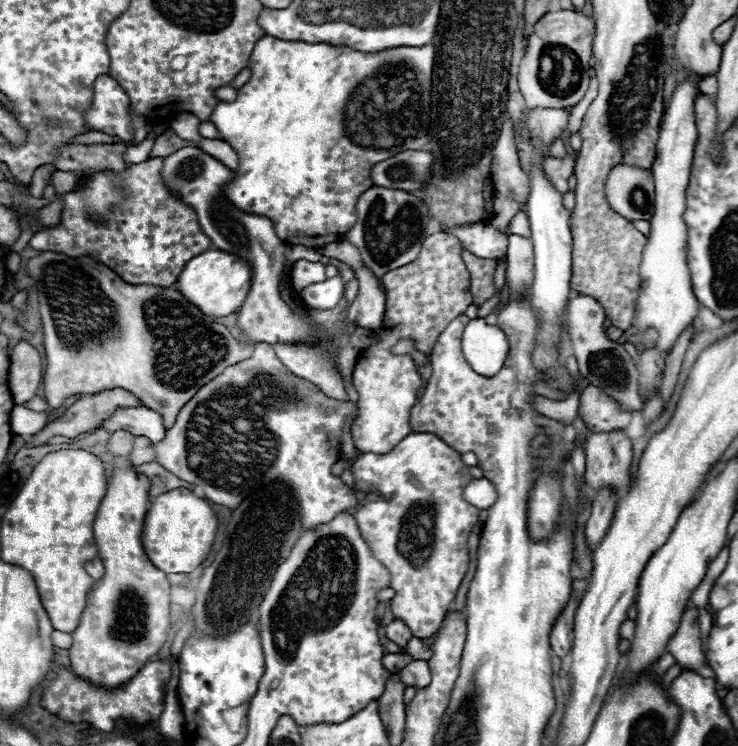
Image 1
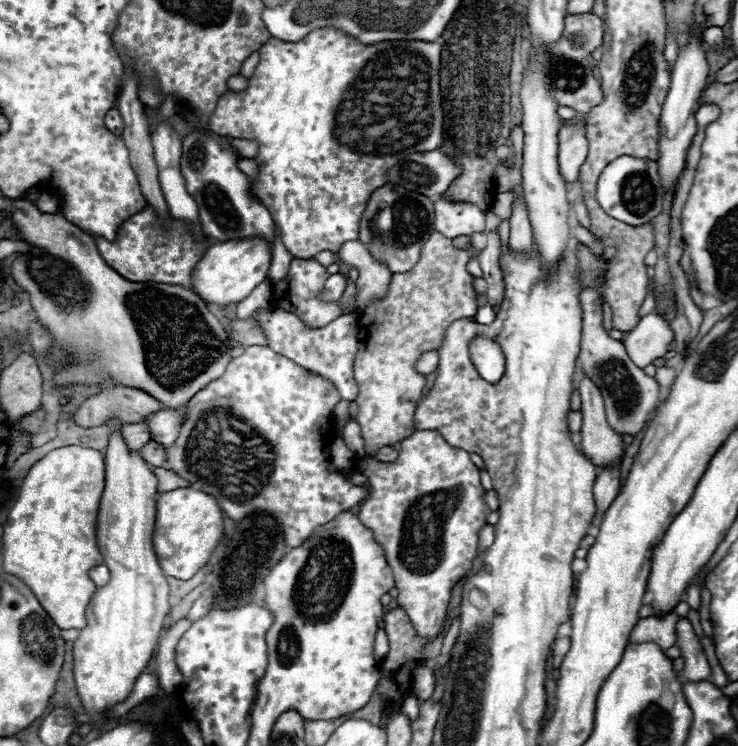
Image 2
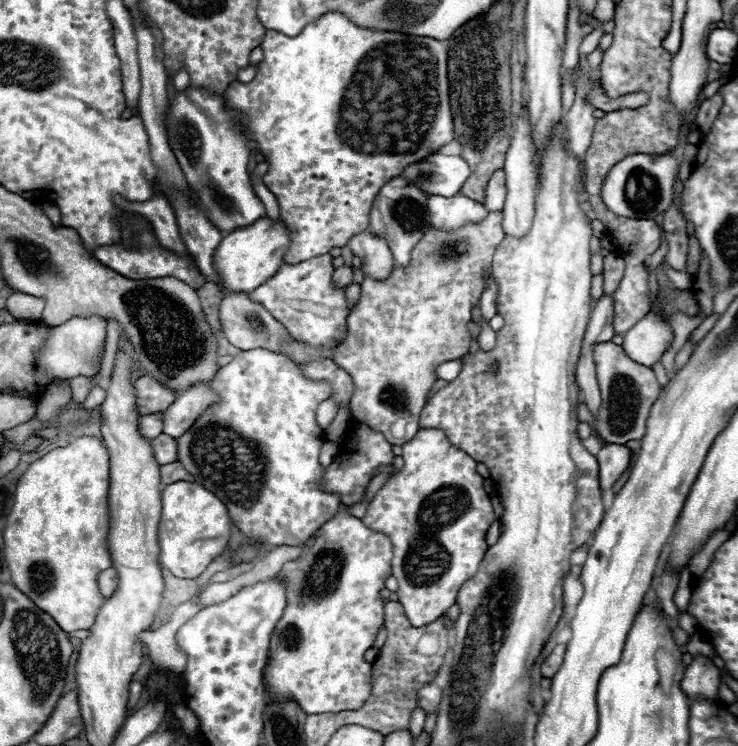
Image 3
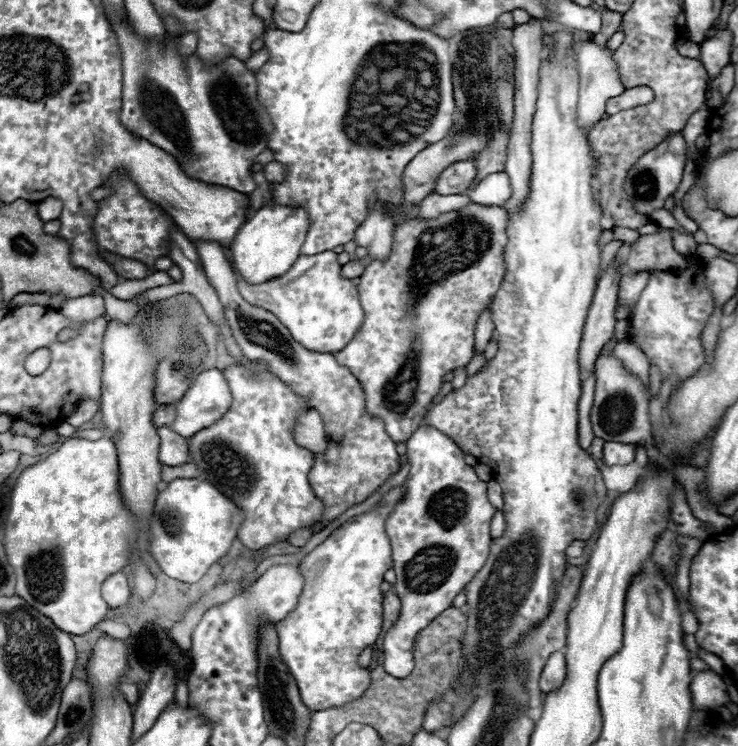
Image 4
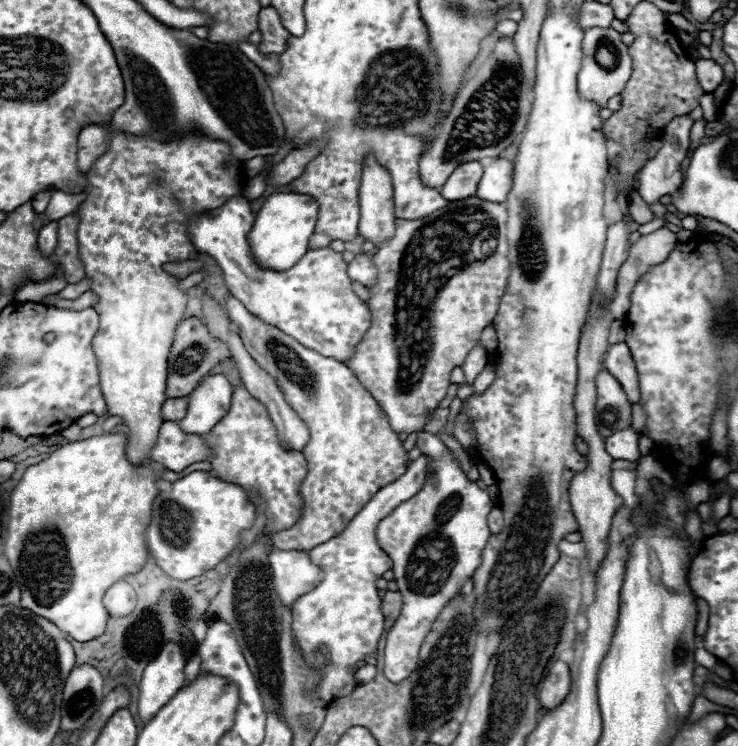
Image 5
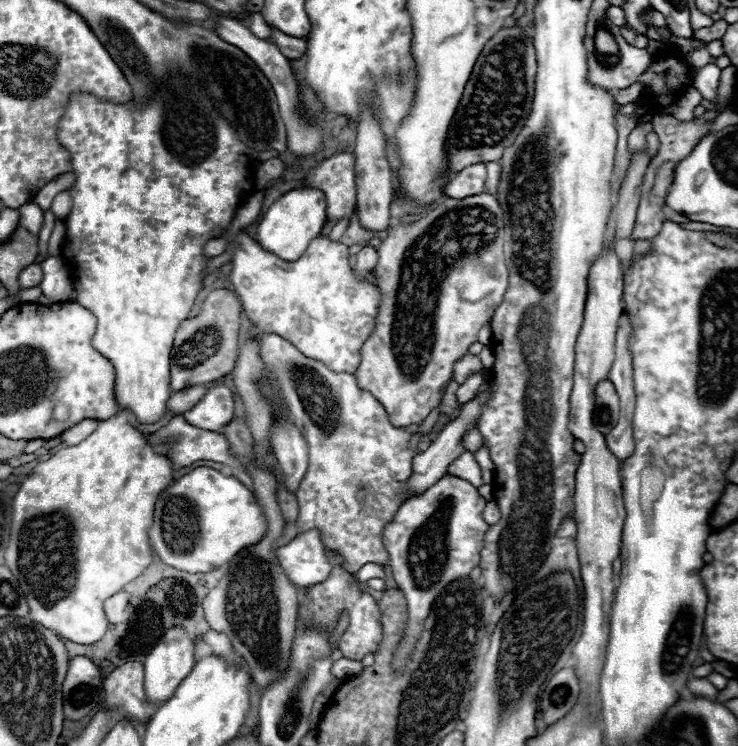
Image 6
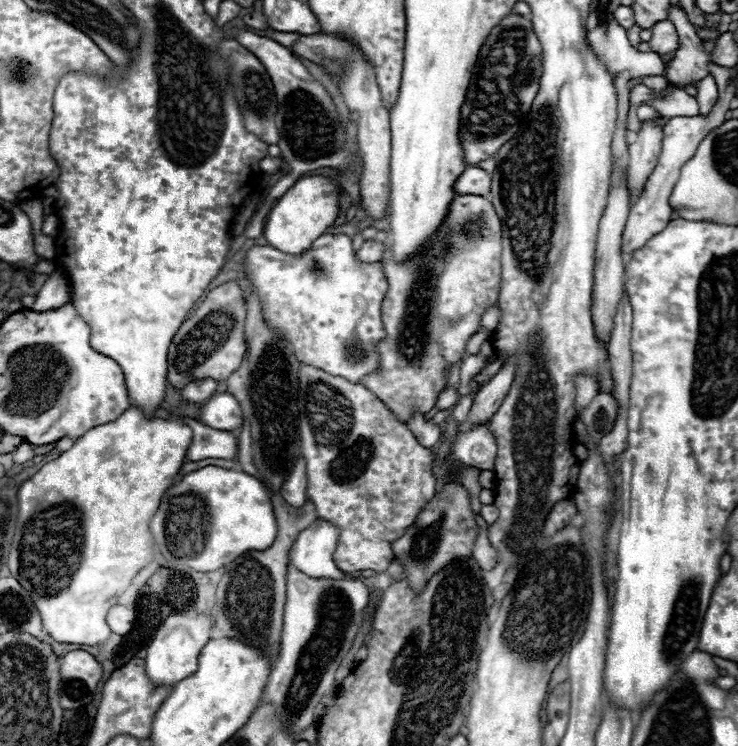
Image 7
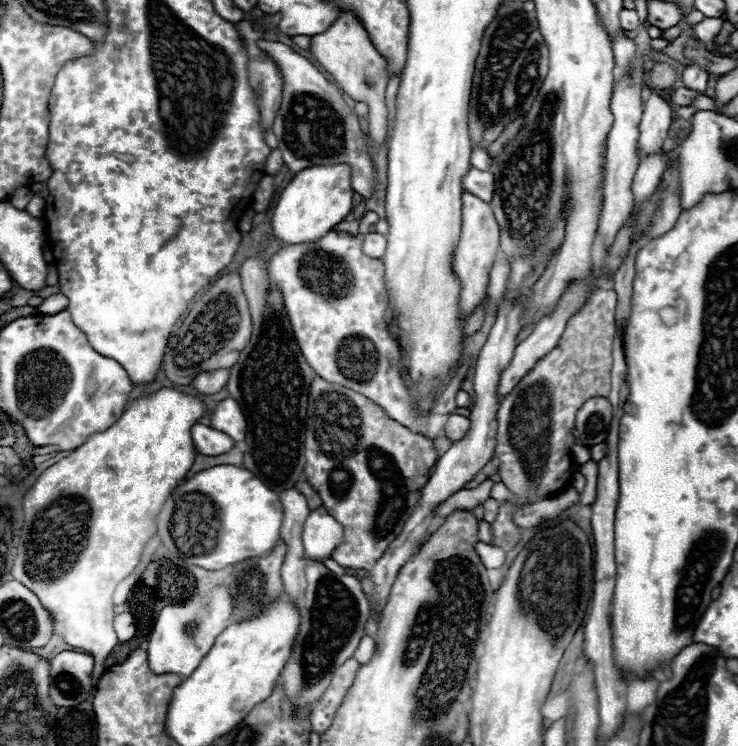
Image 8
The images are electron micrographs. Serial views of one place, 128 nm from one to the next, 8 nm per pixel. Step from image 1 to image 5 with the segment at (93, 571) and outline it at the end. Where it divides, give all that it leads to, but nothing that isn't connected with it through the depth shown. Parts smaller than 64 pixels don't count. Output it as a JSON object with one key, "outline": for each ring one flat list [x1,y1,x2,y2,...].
{"outline":[[126,580,112,584,104,594,104,606,110,616,128,616,136,606,136,594]]}

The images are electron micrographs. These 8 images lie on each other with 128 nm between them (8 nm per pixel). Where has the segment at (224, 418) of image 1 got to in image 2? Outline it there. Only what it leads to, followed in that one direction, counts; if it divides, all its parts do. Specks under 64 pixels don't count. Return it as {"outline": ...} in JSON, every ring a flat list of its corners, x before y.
{"outline":[[248,346,242,356,234,358,234,360,228,364,226,372,224,372,220,378,212,380,208,386,204,386,204,390,196,392,196,394,192,396,192,400,188,402,186,418,184,418,184,424,182,424,182,428,180,428,180,434,178,434,176,442,168,448,168,458,166,458,168,470,174,470,174,472,180,474,184,480,188,480,190,484,194,484,198,490,202,490,202,492,206,492,206,494,212,494,212,496,220,502,222,510,224,510,232,520,242,520,244,516,254,514,254,512,264,512,264,514,274,516,274,518,280,522,280,526,282,526,282,532,284,532,284,536,286,536,288,548,296,548,296,546,300,546,300,544,314,532,314,528,318,528,318,526,330,522,330,520,336,518,340,512,350,510,352,506,360,504,360,502,368,496,368,488,354,486,354,484,350,484,344,476,340,476,338,472,330,472,330,470,328,470,328,464,330,464,330,444,332,444,332,438,334,438,332,414,334,414,334,406,336,406,338,400,340,400,338,390,336,390,336,386,334,386,330,380,326,380,326,378,322,378,322,376,318,376,318,374,312,374,312,376,304,374,304,368,300,368,300,366,294,364,292,360,284,358,282,354,276,354,276,352,274,352,272,348,268,348,268,346]]}

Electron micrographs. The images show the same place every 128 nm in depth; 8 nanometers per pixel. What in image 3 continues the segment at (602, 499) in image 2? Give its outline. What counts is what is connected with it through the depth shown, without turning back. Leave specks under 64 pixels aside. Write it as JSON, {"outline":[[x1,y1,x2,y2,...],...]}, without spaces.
{"outline":[[608,444,598,454,598,466,600,466,600,490,612,490,616,480,624,474,624,470,630,464,630,448,622,444]]}

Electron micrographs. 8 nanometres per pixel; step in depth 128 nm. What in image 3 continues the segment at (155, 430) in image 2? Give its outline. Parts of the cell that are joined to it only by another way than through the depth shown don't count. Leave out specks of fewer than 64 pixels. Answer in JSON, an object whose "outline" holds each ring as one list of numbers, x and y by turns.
{"outline":[[196,384,194,388,178,394,178,398,168,406,164,414,164,434,172,436,174,440,180,438,194,422,196,418,212,404,216,402,216,394,206,384]]}

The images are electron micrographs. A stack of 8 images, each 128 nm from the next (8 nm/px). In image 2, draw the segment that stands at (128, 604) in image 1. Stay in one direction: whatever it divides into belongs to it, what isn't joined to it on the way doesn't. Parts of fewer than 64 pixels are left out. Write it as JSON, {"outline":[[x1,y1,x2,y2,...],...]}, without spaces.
{"outline":[[114,432,106,452,106,488,96,522,96,542,106,558,104,566,110,570,110,580,92,596,86,610,86,628,80,630,72,646,78,696,98,726,104,724,106,710,130,694,136,678,148,666,164,628,164,618,170,612,168,580,152,548,156,486,158,478,148,464,138,452,128,450,120,432]]}

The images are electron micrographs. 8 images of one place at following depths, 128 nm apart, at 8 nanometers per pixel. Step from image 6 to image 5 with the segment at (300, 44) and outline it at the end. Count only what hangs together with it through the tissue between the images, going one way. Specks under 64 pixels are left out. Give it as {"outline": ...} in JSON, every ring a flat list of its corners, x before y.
{"outline":[[272,6,258,12,258,30,262,34,262,42,258,44,260,54,280,54,286,50,286,38,290,34,282,26,280,16]]}

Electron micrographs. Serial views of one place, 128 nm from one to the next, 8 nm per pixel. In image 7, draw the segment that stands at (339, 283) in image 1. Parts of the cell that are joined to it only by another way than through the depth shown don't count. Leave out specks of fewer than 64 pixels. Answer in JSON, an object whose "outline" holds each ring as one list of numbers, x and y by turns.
{"outline":[[366,240,362,244,362,248,358,250,358,258,362,262,380,262,384,248,386,248,386,244,380,244,380,242,374,242,374,240]]}

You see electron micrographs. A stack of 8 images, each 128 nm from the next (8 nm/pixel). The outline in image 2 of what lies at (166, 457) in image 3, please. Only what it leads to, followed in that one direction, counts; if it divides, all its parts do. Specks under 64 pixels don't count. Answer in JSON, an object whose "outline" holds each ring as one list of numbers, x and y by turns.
{"outline":[[148,442,148,446,140,448,140,456,150,464,150,466,162,466,166,460,166,452,164,446,160,446,158,442]]}

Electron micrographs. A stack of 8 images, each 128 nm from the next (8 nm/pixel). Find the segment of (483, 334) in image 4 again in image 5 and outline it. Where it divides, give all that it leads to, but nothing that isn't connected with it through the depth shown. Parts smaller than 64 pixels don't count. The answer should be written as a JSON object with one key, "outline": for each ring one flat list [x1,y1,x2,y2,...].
{"outline":[[478,342,478,344,470,350,470,354,466,356,466,362,462,364,462,370,464,370,464,374,466,374,466,382,468,382,468,384,474,382,474,378,480,374,480,370,486,366,486,362,488,362,488,352,486,352,486,348]]}

